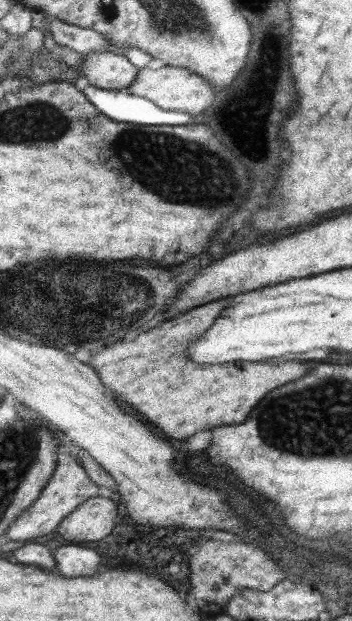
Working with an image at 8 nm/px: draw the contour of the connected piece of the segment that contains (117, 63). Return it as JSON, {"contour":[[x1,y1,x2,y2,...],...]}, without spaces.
{"contour":[[107,50,107,52,95,52,95,54,93,52,91,54,83,54,82,59,81,70,83,74,79,74,79,76,86,77,89,84,102,87,105,90,125,89,135,82,137,74,139,74,139,69,131,64,126,56,111,52,111,50]]}

